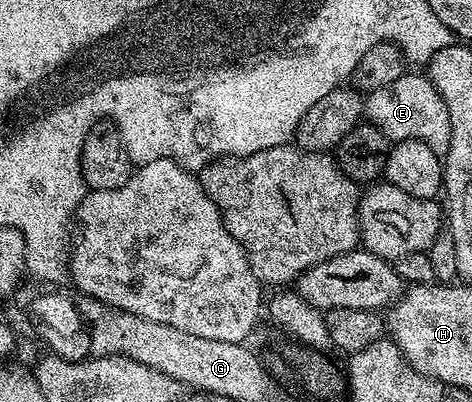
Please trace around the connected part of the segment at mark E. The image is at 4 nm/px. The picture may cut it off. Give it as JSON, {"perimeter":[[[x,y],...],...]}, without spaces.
{"perimeter":[[[405,72],[398,80],[386,84],[386,88],[367,91],[364,98],[364,118],[379,128],[393,143],[418,140],[441,156],[450,148],[450,113],[434,83],[423,73]]]}

